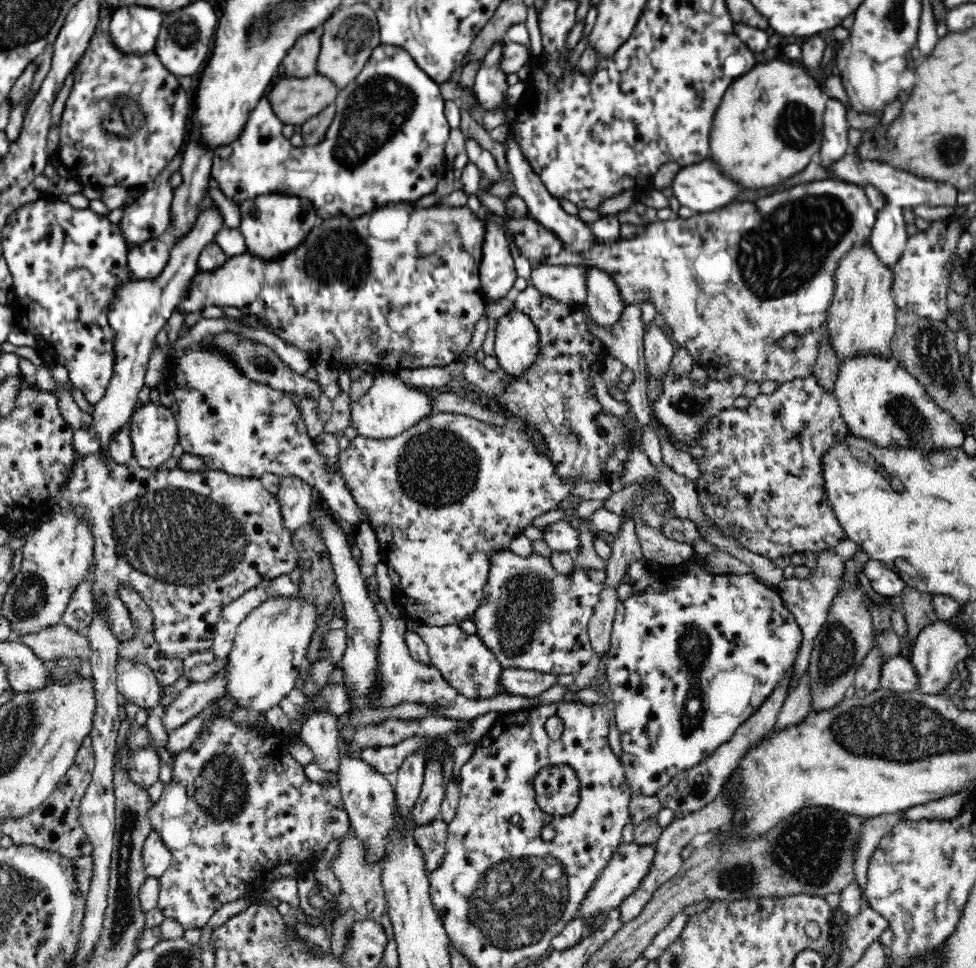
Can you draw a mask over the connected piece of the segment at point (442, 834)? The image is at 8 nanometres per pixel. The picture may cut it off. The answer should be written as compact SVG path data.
M436 818L429 823L414 827L412 835L422 849L426 871L434 872L443 862L446 838L448 836L446 821Z

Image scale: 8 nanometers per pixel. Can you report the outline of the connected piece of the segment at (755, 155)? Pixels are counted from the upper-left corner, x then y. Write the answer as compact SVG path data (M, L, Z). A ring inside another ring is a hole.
M762 56L756 60L755 65L745 72L740 78L736 79L729 87L728 92L724 93L718 109L716 109L716 115L713 119L713 126L710 134L710 158L716 162L722 171L735 182L739 183L739 186L743 190L757 190L766 189L769 187L781 185L784 181L792 178L796 174L803 172L808 164L812 162L810 158L821 150L821 143L823 140L823 117L826 110L827 95L820 89L816 80L810 76L810 73L804 69L799 63L790 62L782 57L772 59L771 61L760 62Z

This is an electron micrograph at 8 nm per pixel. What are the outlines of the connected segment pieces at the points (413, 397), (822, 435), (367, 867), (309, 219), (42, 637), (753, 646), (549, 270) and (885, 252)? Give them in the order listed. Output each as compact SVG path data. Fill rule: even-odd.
M380 371L374 378L373 386L368 393L351 402L350 416L352 426L356 428L359 435L370 439L383 439L398 436L420 419L431 415L433 408L431 400L423 389L410 388L397 374L389 374Z
M814 374L803 379L784 382L772 394L759 393L752 402L749 402L749 405L745 409L738 409L732 406L732 408L726 408L726 410L718 412L708 422L708 426L702 430L702 436L696 442L704 447L705 452L703 457L698 459L698 463L700 463L700 476L696 480L692 480L694 481L694 485L696 485L698 501L700 501L702 509L704 509L704 515L708 518L708 526L712 528L713 533L732 537L732 539L736 539L744 548L753 553L765 556L770 560L774 560L778 556L783 557L784 554L792 555L798 552L814 552L814 554L817 554L818 552L822 552L822 550L833 550L838 542L846 536L826 496L821 464L827 450L836 443L843 442L847 434L848 427L844 422L844 417L842 417L838 399L836 399L833 393L830 393L819 385L819 381Z
M348 832L346 838L339 843L339 851L333 860L332 871L336 878L340 881L342 891L350 896L351 907L357 912L359 919L379 920L386 911L385 892L381 881L381 872L383 868L379 864L369 864L366 858L366 847L362 843L362 839L354 832Z
M268 192L240 204L240 232L250 255L262 260L274 260L294 251L319 222L312 203L299 196Z
M62 622L38 634L17 635L16 640L32 649L34 655L44 662L62 658L80 658L88 662L93 652L87 635L72 631Z
M698 554L690 556L683 563L674 566L651 567L652 584L647 588L640 588L627 600L617 602L615 618L610 637L610 648L607 669L607 681L609 684L609 697L615 704L615 717L618 731L620 731L622 755L621 763L625 770L625 777L632 794L643 794L654 796L658 790L670 784L673 776L678 772L698 766L704 758L708 758L722 744L732 739L736 730L740 728L758 708L772 694L786 671L795 666L800 643L802 642L802 631L796 623L793 613L786 608L784 600L780 597L778 584L766 584L756 579L756 566L750 566L748 574L716 574L709 570L709 566L703 564Z
M538 265L529 280L542 295L567 304L584 304L587 299L585 272L576 265Z
M887 202L883 208L877 210L869 244L878 259L886 267L890 267L890 270L893 270L906 250L906 244L910 238L906 231L906 224L901 206Z

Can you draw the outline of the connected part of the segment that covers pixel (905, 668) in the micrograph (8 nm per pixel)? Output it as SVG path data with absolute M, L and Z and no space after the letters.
M886 657L880 672L880 688L896 692L918 690L918 673L909 658Z

